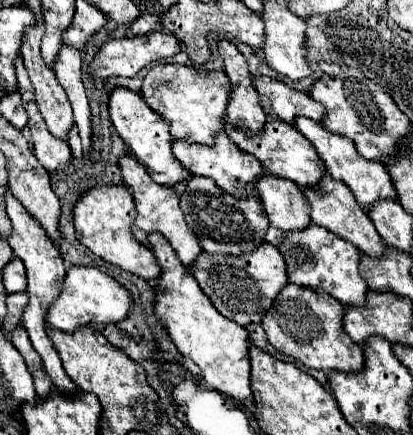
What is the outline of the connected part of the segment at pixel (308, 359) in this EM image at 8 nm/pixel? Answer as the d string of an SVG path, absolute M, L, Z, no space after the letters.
M286 285L280 291L280 297L268 309L262 327L266 331L268 341L284 355L294 361L300 361L306 367L320 371L360 371L364 367L362 347L356 345L342 329L344 305L330 297L324 291L304 289L300 285Z

